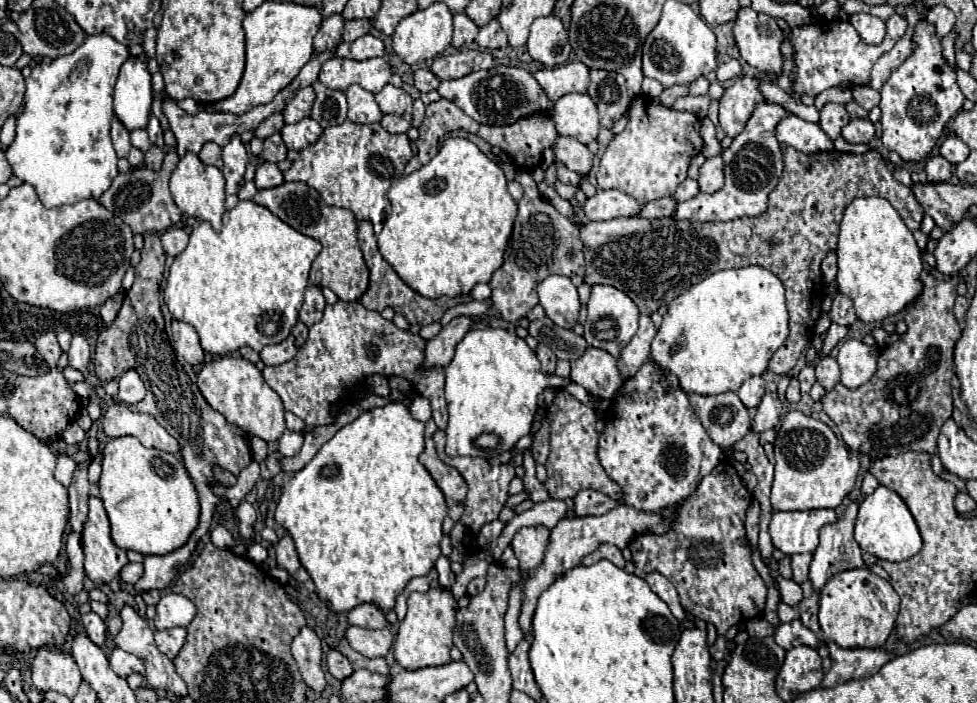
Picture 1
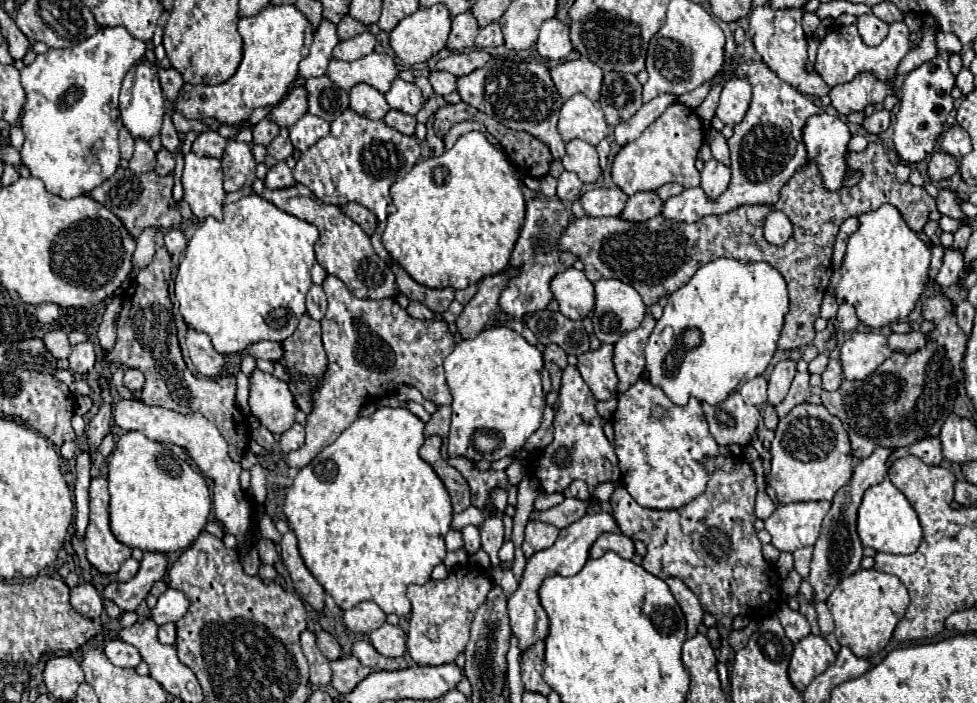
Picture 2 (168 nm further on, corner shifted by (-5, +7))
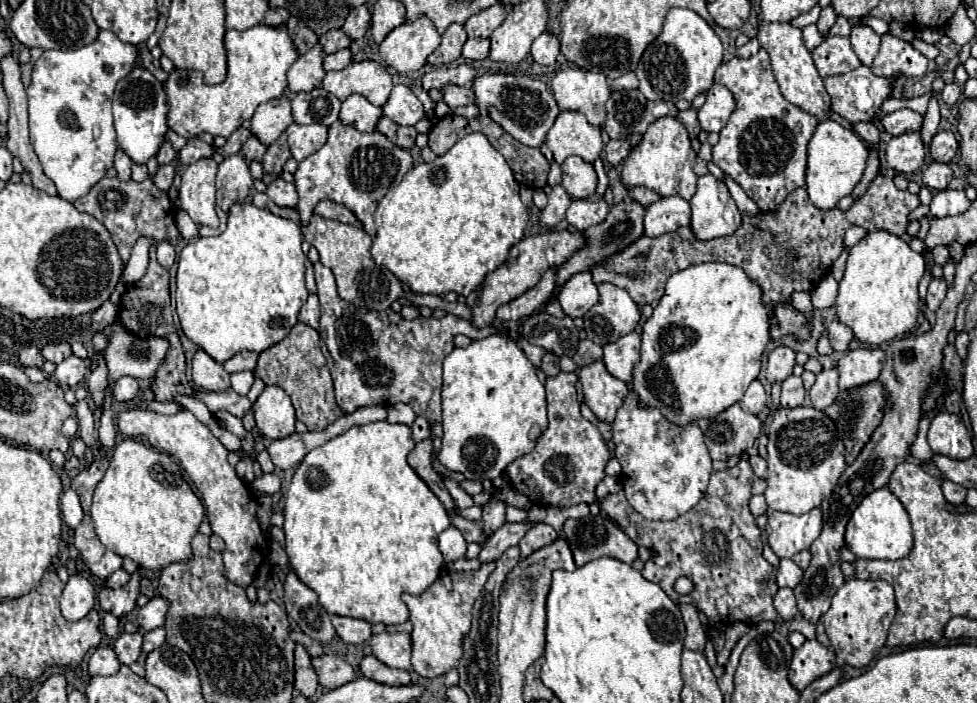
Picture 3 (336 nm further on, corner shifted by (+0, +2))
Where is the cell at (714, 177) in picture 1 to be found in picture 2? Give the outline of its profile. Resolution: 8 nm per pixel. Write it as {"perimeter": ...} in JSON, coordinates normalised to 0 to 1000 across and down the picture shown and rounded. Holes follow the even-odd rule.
{"perimeter":[[[731,225],[721,233],[721,242],[716,248],[719,248],[719,270],[727,282],[737,279],[747,262],[747,239]]]}

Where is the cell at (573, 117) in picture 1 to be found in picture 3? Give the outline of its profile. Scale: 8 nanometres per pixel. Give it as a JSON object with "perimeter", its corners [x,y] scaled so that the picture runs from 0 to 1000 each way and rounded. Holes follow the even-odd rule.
{"perimeter":[[[574,158],[568,178],[562,183],[558,203],[572,235],[584,220],[591,220],[601,232],[609,232],[617,215],[615,183],[607,181],[597,161],[591,158]]]}

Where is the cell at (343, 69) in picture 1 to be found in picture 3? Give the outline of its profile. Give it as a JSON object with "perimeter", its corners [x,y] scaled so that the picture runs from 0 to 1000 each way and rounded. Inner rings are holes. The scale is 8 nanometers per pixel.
{"perimeter":[[[369,87],[357,90],[349,101],[337,101],[331,112],[331,127],[349,144],[361,132],[367,132],[378,147],[392,152],[400,135],[402,115],[396,98],[386,87]]]}

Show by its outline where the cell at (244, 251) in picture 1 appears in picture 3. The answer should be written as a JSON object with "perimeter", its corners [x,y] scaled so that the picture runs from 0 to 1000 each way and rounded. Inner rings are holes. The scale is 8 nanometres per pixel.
{"perimeter":[[[241,289],[234,300],[232,326],[222,337],[202,337],[183,363],[181,448],[187,474],[220,514],[228,516],[245,499],[267,502],[286,488],[304,459],[308,434],[314,428],[312,363],[308,357],[308,323],[259,289]]]}

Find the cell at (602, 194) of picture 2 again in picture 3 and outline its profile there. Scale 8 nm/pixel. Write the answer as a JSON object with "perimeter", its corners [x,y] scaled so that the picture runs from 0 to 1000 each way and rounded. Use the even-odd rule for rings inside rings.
{"perimeter":[[[597,283],[586,286],[580,297],[580,314],[591,329],[599,329],[605,320],[615,317],[623,303],[623,292],[617,283]]]}

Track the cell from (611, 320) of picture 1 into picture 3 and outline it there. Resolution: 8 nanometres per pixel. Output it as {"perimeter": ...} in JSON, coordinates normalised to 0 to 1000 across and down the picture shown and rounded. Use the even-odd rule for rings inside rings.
{"perimeter":[[[625,403],[613,405],[613,431],[607,434],[599,448],[599,474],[611,491],[621,491],[634,479],[646,474],[654,459],[654,437],[640,411]]]}

